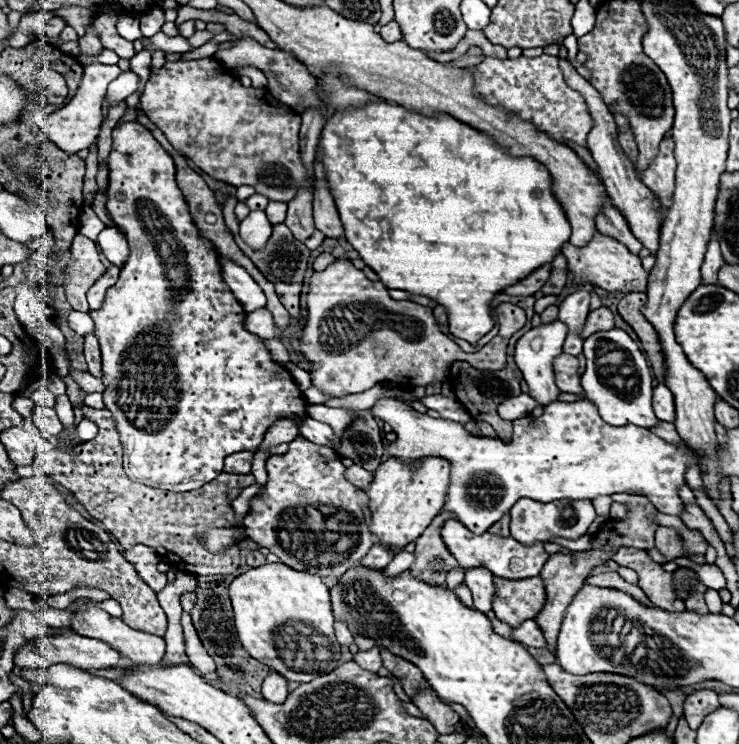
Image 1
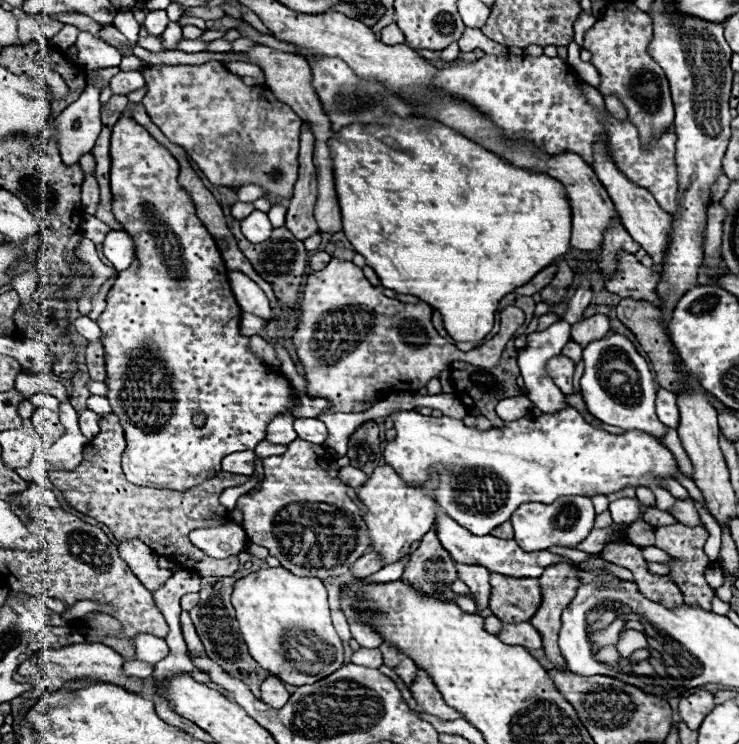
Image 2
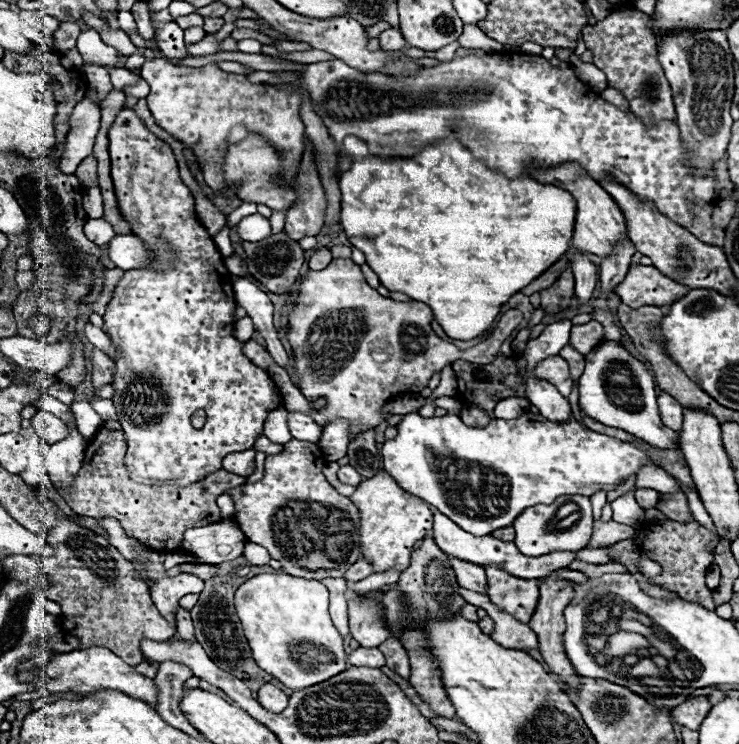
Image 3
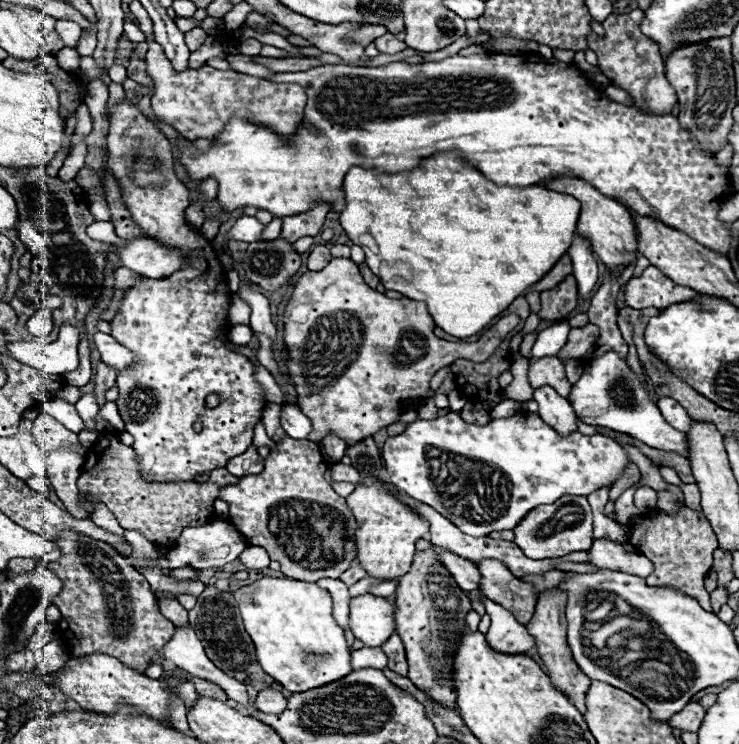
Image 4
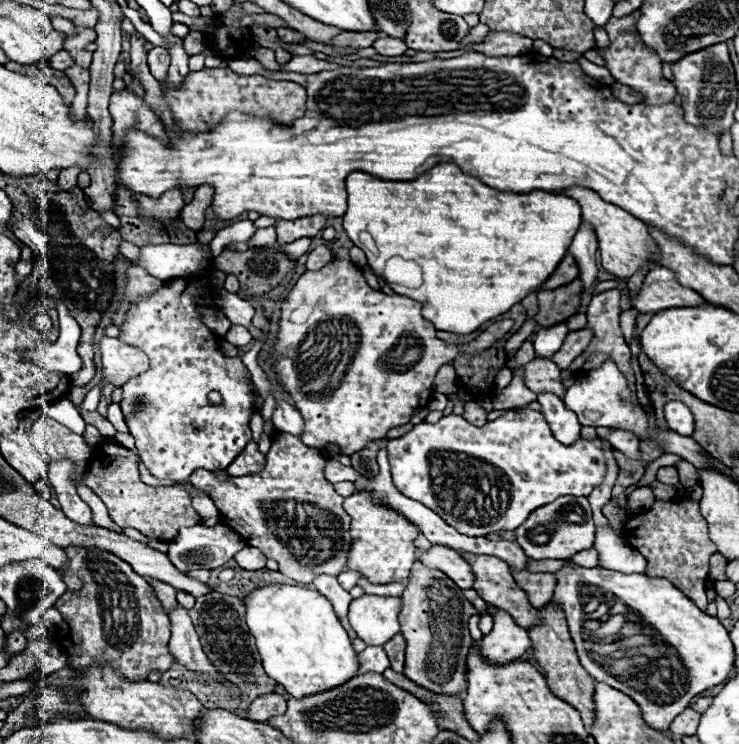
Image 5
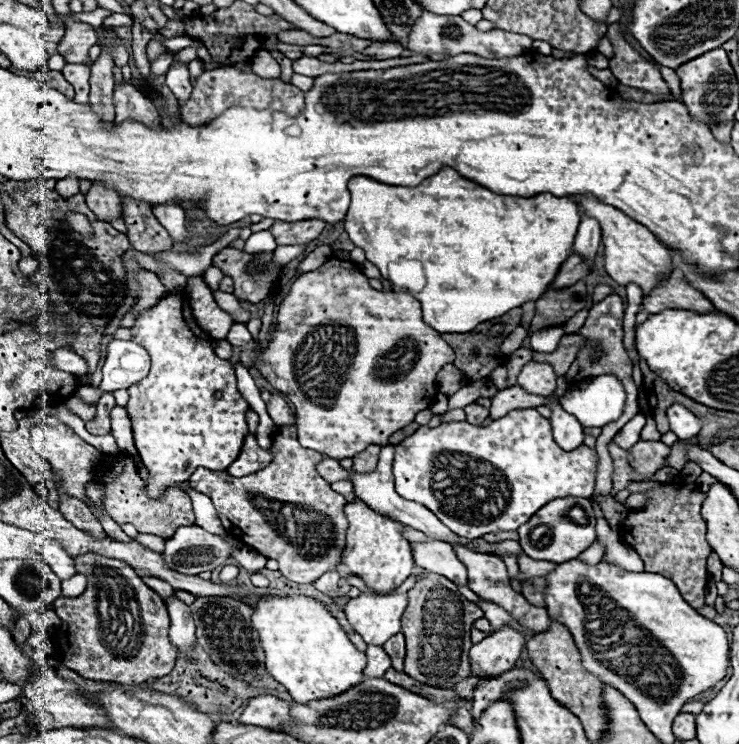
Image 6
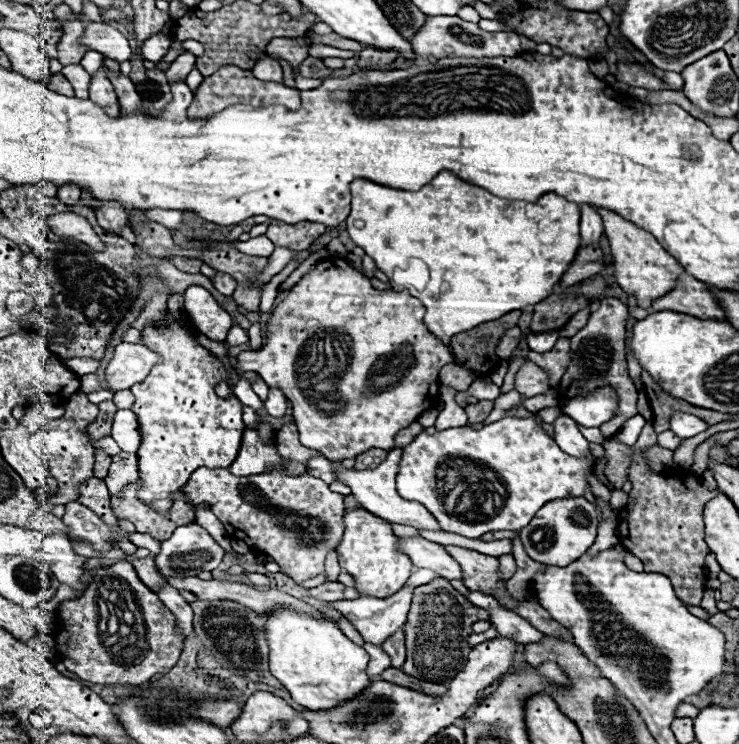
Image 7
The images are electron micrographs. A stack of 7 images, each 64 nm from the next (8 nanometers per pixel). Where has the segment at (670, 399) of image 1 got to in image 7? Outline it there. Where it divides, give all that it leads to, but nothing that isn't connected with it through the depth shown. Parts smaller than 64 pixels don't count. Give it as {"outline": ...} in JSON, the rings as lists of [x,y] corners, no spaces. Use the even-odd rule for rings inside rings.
{"outline":[[[676,412],[672,416],[672,422],[670,422],[670,430],[674,434],[678,434],[680,438],[692,438],[704,430],[708,430],[708,424],[704,420],[700,420],[698,416],[692,416],[692,414],[684,414],[684,412]]]}

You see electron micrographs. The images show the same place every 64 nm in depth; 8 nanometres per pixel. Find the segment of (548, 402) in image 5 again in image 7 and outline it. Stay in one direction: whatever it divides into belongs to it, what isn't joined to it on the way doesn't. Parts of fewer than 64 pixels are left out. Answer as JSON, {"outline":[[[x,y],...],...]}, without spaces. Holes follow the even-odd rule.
{"outline":[[[562,414],[556,422],[554,422],[554,440],[558,442],[558,446],[568,452],[570,456],[592,456],[590,452],[590,442],[580,434],[576,422],[572,418],[568,418],[566,414]]]}

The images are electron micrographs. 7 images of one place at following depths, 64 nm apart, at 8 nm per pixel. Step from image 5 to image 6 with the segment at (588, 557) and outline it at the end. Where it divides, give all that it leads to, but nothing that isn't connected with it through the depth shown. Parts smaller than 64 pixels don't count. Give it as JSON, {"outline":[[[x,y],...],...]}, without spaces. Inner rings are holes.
{"outline":[[[594,542],[584,554],[580,554],[580,560],[584,560],[584,562],[588,562],[588,564],[596,564],[596,562],[600,562],[602,560],[602,556],[604,556],[604,544],[602,542]]]}

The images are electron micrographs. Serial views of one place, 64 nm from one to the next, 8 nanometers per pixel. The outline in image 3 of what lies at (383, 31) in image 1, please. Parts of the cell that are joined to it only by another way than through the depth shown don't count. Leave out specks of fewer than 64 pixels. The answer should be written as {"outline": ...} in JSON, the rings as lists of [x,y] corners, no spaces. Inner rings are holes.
{"outline":[[[390,28],[390,30],[382,32],[382,34],[378,36],[378,40],[380,40],[380,48],[390,50],[390,52],[394,52],[394,50],[402,50],[402,48],[406,46],[406,42],[404,42],[400,30],[396,30],[396,28]]]}

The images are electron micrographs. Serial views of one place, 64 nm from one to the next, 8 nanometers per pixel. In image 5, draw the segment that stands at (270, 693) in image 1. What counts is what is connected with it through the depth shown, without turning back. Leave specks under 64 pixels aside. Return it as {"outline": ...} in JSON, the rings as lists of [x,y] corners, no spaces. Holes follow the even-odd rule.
{"outline":[[[280,694],[258,696],[246,710],[246,718],[266,724],[272,716],[282,716],[286,712],[286,700]]]}

